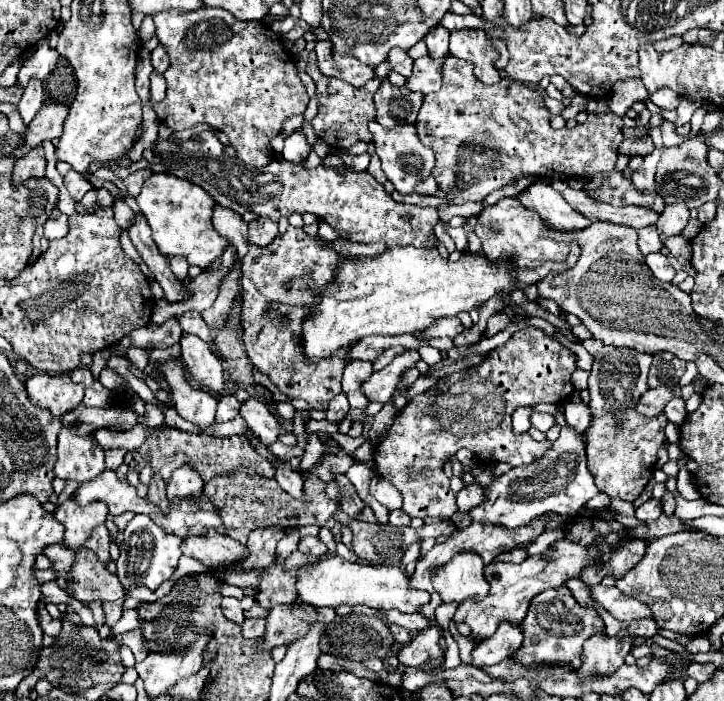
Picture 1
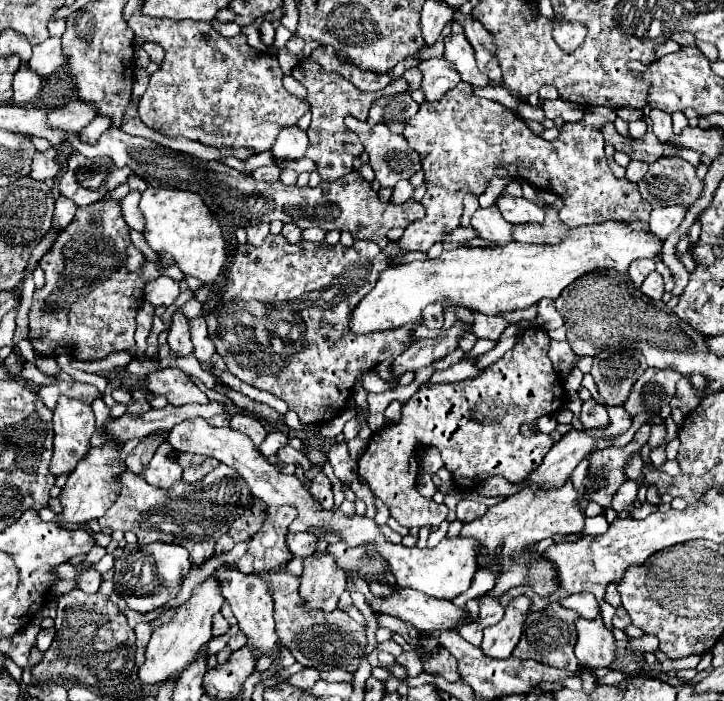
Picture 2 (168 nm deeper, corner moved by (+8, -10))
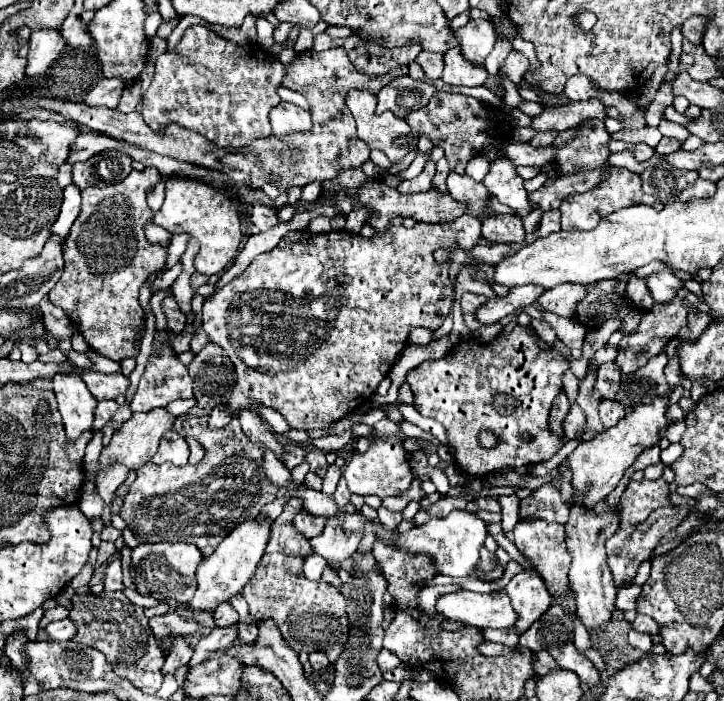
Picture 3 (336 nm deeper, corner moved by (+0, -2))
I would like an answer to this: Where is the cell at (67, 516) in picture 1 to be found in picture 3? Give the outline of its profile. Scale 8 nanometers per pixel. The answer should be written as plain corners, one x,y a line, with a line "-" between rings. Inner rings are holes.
165,408
161,410
151,410
151,412
141,412
141,414
133,414
127,422
121,424
121,428
113,434
111,442
107,446
103,446
101,450
101,456
99,456
99,472
109,468
111,464
119,462
123,466
127,466
127,470
139,470
143,468
147,462
151,462
153,454
157,452
157,446
159,446
159,440
161,436
171,430
171,424
173,424
173,416
167,414

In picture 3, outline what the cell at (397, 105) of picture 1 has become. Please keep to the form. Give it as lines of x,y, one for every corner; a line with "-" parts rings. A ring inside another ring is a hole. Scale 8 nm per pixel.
411,76
395,78
377,94
377,112
381,114
385,110
391,110
395,116
407,118
409,112
423,108
433,94
435,90
429,82
419,82

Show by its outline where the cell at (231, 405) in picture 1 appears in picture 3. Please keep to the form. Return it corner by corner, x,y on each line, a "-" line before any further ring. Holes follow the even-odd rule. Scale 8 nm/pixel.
221,405
216,406
209,415
209,425
212,428
222,428
231,420
230,414

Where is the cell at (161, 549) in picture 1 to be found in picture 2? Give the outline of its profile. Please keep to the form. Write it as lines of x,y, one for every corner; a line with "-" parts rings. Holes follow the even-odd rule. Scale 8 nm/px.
127,544
123,548
121,558
115,562
115,594
125,598
127,606
137,612
151,612
157,608
163,608
171,598
175,598
181,590
183,576
191,570
189,552
183,546
177,544
145,544
139,546

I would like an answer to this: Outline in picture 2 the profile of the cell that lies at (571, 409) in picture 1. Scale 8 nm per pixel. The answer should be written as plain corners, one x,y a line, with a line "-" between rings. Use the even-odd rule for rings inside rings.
595,400
583,402
581,422
583,422
585,428
605,428
605,426
609,426
609,416
607,416
605,406
597,404

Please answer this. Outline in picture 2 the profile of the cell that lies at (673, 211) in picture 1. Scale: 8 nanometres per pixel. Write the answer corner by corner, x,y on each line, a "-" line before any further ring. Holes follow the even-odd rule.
669,206
669,208
655,208
651,212
651,230
661,236
663,240
683,222
687,208
685,206

